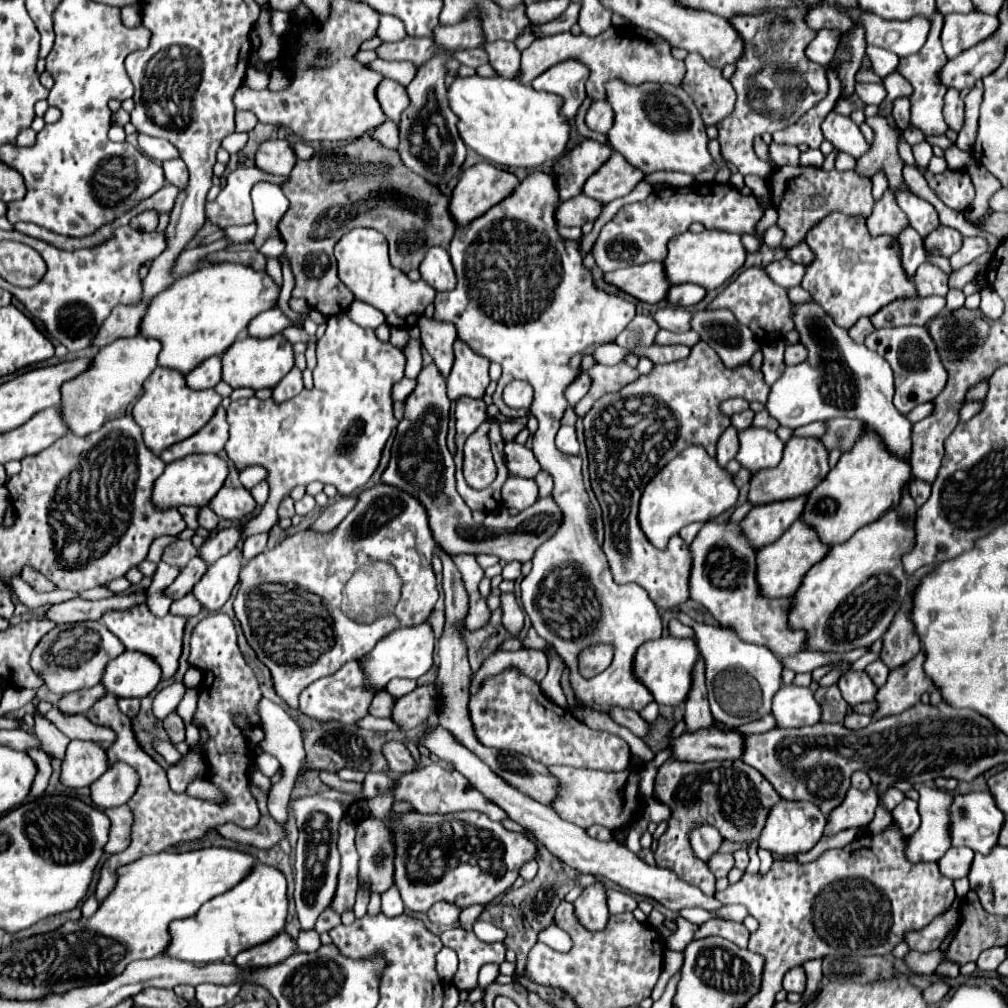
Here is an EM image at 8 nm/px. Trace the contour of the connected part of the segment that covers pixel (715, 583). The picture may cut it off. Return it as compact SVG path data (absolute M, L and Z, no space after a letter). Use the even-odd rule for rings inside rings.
M705 523L695 541L689 545L689 551L691 599L705 605L721 627L731 627L735 635L747 643L769 647L779 659L803 651L805 633L791 631L787 627L789 599L759 597L755 585L755 551L747 545L737 523Z

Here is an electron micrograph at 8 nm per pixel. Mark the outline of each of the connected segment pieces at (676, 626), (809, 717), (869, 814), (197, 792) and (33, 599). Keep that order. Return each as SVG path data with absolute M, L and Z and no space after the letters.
M671 619L667 629L669 629L669 633L675 635L675 637L693 637L693 629L687 627L687 625L683 625L683 623L679 623L677 619Z
M783 685L773 697L773 717L779 727L803 727L821 721L821 705L809 687Z
M875 783L867 791L851 787L847 791L847 797L843 799L843 803L839 807L835 807L833 813L829 815L827 833L833 835L847 827L867 827L873 821L877 801L879 801L879 795L875 791L877 791Z
M199 777L195 779L189 787L187 787L187 795L195 795L195 797L211 797L211 801L221 801L223 795L219 793L219 789L215 789L207 779Z
M13 577L9 581L9 585L17 593L19 601L23 605L27 605L29 609L37 609L37 607L43 607L43 605L57 605L57 603L63 603L63 601L79 597L77 591L61 591L61 589L55 589L51 593L37 593L25 581L21 581L21 577Z

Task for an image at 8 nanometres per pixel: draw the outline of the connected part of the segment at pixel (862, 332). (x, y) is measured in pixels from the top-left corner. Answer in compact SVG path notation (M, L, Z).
M859 319L851 329L847 329L847 333L853 337L855 343L863 343L865 337L873 331L873 325L869 319Z

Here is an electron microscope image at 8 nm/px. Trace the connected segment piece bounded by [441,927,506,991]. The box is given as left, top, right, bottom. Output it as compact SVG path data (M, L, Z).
M451 927L441 933L445 947L453 949L459 957L459 969L453 977L457 989L475 989L477 987L477 967L486 963L505 961L506 947L503 943L483 943L475 937L473 931L461 927Z

